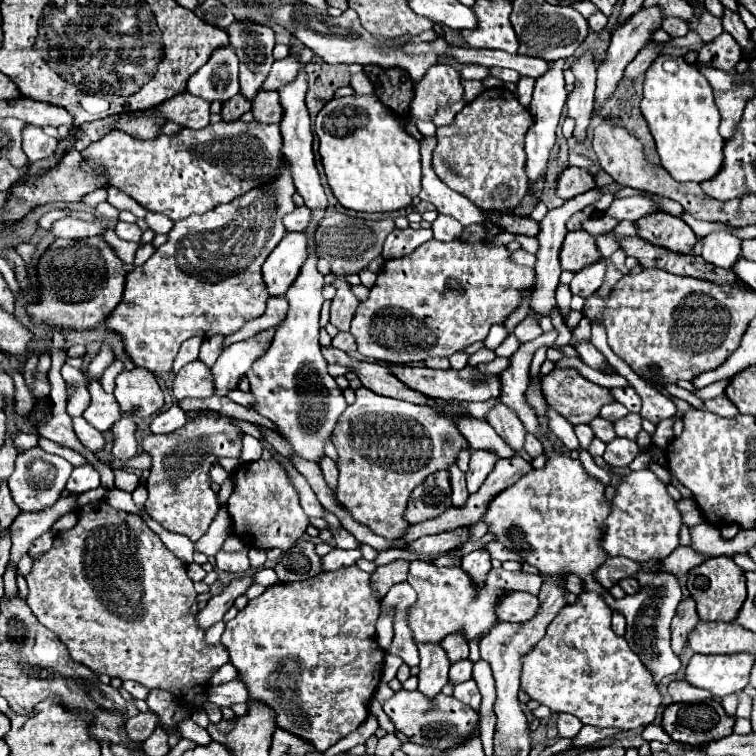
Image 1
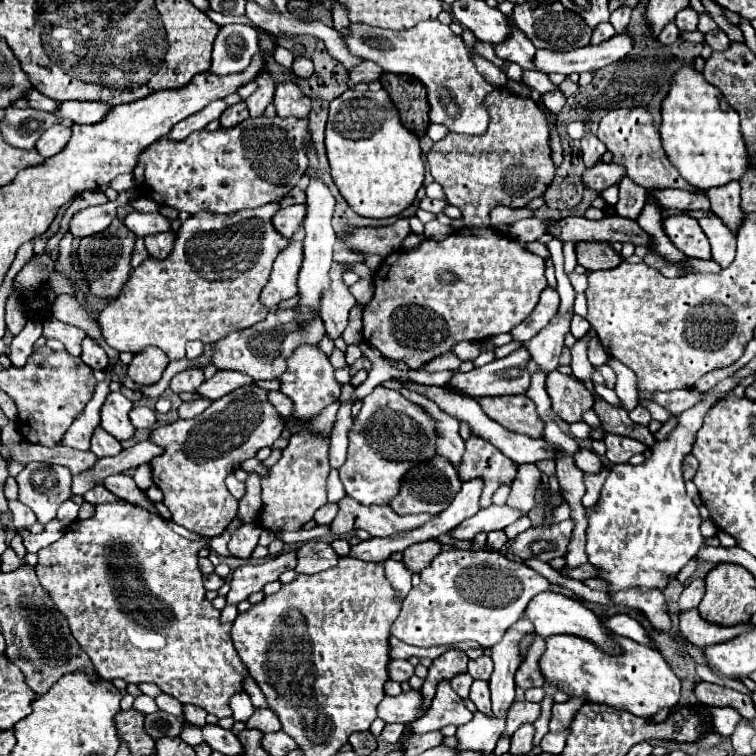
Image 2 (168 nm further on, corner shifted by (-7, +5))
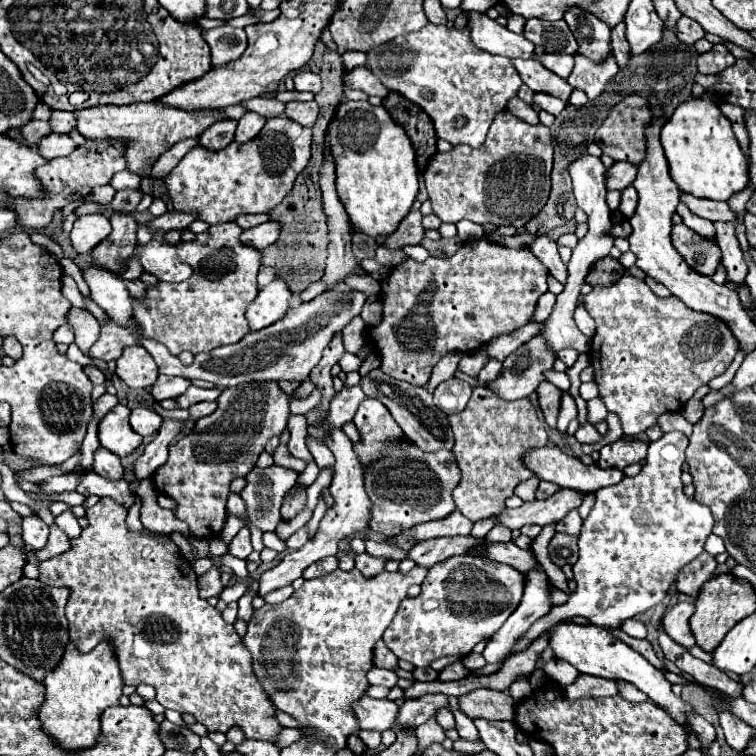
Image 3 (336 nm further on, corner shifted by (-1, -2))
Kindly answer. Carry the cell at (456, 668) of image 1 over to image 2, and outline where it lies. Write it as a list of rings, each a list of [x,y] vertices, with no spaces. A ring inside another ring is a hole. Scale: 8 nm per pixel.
[[[469,672],[457,674],[457,678],[451,678],[451,686],[453,686],[453,690],[455,690],[461,698],[467,698],[467,696],[469,696],[469,686],[471,686],[471,682],[473,682],[473,678],[471,678]]]

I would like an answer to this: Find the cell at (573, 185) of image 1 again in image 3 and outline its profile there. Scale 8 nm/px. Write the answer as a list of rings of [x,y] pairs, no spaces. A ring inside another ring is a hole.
[[[627,161],[615,163],[607,171],[607,189],[623,191],[625,187],[629,187],[635,181],[635,173],[637,173],[637,165],[631,165]]]

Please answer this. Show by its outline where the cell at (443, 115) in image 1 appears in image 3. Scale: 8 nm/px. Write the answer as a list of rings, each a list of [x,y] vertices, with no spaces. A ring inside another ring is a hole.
[[[425,25],[421,31],[409,33],[405,37],[395,37],[381,47],[375,47],[367,53],[369,57],[369,69],[381,79],[381,83],[403,97],[407,97],[411,103],[419,105],[435,123],[435,131],[439,139],[449,141],[451,145],[471,145],[481,147],[487,135],[489,125],[493,123],[495,115],[503,109],[507,109],[507,101],[517,95],[519,87],[523,85],[517,69],[513,67],[511,59],[491,55],[487,51],[481,51],[473,45],[469,29],[447,29],[445,25]]]

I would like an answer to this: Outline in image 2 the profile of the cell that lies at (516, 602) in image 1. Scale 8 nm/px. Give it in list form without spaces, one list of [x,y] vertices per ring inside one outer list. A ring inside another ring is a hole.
[[[551,590],[537,594],[533,598],[533,602],[529,602],[529,606],[525,608],[525,618],[529,618],[529,622],[533,622],[535,632],[541,638],[547,638],[547,636],[553,636],[553,634],[575,634],[575,636],[591,640],[593,644],[603,648],[607,654],[617,654],[617,646],[609,640],[605,628],[599,624],[599,618],[587,606],[583,606],[581,602],[567,598],[563,594],[557,594],[557,592],[551,592]]]

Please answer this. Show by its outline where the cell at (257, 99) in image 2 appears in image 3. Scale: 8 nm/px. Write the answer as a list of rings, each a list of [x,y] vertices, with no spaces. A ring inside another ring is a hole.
[[[247,111],[241,119],[239,119],[239,125],[237,125],[237,133],[235,133],[235,141],[239,143],[247,143],[251,141],[251,137],[257,137],[259,131],[263,129],[265,125],[265,117],[253,113],[253,111]]]

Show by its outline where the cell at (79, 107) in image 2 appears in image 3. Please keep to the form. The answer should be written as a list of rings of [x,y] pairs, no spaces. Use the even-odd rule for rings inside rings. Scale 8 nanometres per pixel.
[[[147,101],[147,103],[131,103],[123,107],[111,107],[111,105],[99,105],[75,111],[79,121],[79,133],[85,139],[93,141],[119,141],[125,147],[125,159],[127,169],[135,175],[143,175],[143,171],[153,165],[167,149],[171,149],[175,143],[183,139],[195,139],[199,137],[209,125],[215,121],[227,119],[223,109],[203,109],[203,111],[185,111],[171,105],[161,105],[161,101]]]

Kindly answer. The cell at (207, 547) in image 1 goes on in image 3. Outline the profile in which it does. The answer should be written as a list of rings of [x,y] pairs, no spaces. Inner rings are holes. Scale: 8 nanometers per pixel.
[[[107,497],[99,499],[97,505],[87,509],[89,527],[83,529],[79,539],[71,541],[71,549],[39,565],[39,581],[69,589],[65,615],[69,619],[71,639],[83,653],[91,651],[105,637],[111,639],[125,685],[153,685],[157,689],[157,701],[165,709],[191,713],[209,733],[227,733],[231,727],[239,727],[245,739],[275,743],[283,725],[277,721],[277,709],[253,673],[251,653],[235,633],[235,627],[225,623],[221,613],[205,599],[197,597],[197,575],[187,559],[179,559],[175,545],[143,533],[131,533],[125,525],[125,517],[125,507]]]

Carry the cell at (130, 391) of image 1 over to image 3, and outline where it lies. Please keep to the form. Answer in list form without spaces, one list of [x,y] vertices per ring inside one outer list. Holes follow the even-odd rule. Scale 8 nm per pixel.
[[[139,345],[123,349],[123,355],[117,359],[117,375],[133,389],[151,387],[157,381],[157,365],[153,357]]]

